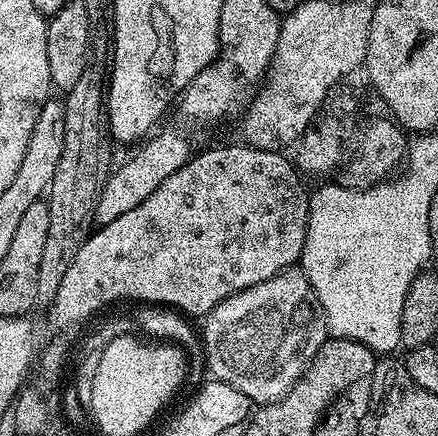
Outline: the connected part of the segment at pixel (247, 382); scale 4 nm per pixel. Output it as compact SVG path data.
M302 270L279 272L257 286L249 286L245 291L225 298L213 311L207 313L202 324L203 348L207 351L210 375L241 390L241 394L248 396L255 406L274 404L291 380L301 378L317 350L321 350L329 338L327 317L323 315L323 307Z

